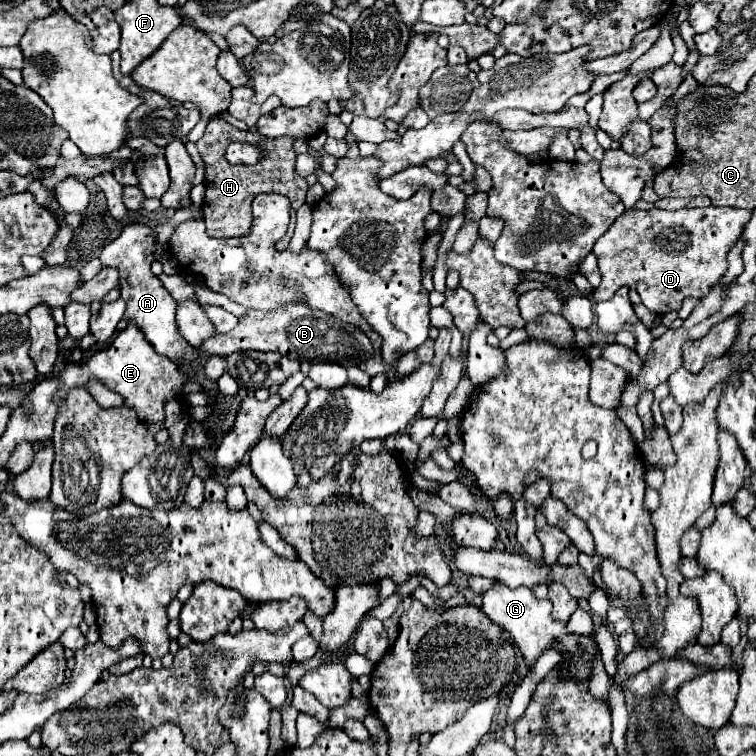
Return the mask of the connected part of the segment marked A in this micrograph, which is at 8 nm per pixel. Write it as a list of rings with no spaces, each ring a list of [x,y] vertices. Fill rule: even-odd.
[[[139,223],[125,225],[123,233],[101,251],[99,261],[103,267],[117,267],[119,269],[119,289],[121,289],[121,297],[127,303],[125,319],[135,321],[139,325],[139,329],[143,331],[147,341],[155,347],[155,351],[159,351],[161,355],[165,355],[173,361],[181,361],[189,343],[181,337],[177,323],[175,323],[175,307],[177,307],[175,299],[165,291],[161,281],[151,271],[151,263],[155,261],[155,257],[153,257],[153,231],[145,225],[139,225]]]

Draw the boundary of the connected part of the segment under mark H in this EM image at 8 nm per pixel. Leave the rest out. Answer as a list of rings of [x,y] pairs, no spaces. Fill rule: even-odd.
[[[213,117],[207,123],[205,135],[197,141],[199,155],[205,161],[205,201],[201,205],[203,209],[203,221],[207,225],[207,233],[211,237],[243,237],[251,229],[251,201],[259,193],[281,193],[289,197],[291,202],[290,223],[283,239],[277,241],[277,249],[287,249],[289,241],[293,237],[296,226],[296,212],[305,203],[305,193],[309,185],[303,177],[299,177],[293,170],[297,154],[293,150],[293,139],[289,137],[277,137],[277,139],[265,139],[259,137],[259,133],[239,131],[237,127],[229,125],[221,117]],[[231,141],[257,143],[265,150],[265,159],[255,165],[229,165],[223,157],[227,145]]]

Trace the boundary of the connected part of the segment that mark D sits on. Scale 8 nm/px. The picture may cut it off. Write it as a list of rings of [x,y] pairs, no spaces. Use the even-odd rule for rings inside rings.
[[[705,207],[679,211],[625,211],[609,231],[597,239],[593,253],[603,275],[593,298],[607,301],[619,287],[631,287],[641,295],[643,305],[653,313],[667,313],[667,303],[681,303],[687,297],[701,299],[727,271],[727,253],[743,233],[751,211],[733,207]]]

